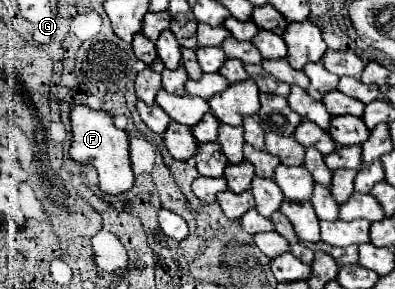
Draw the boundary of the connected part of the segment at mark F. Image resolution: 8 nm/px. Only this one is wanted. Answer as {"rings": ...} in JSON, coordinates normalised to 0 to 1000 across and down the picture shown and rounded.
{"rings":[[[213,360],[182,374],[177,422],[182,422],[182,505],[177,505],[182,554],[223,561],[243,581],[258,664],[304,671],[329,657],[339,637],[339,595],[329,567],[329,484],[319,450],[294,443],[289,408],[263,381],[233,381]]]}

